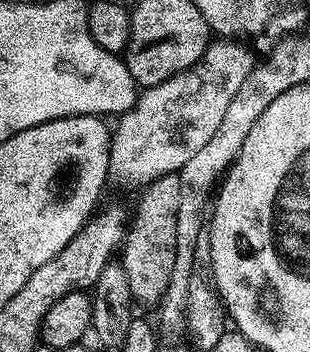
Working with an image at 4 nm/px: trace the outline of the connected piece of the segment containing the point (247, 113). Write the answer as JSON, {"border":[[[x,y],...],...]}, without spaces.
{"border":[[[263,68],[251,76],[251,80],[243,80],[243,88],[235,92],[235,100],[227,108],[223,115],[223,121],[215,131],[215,136],[183,164],[179,171],[179,213],[175,215],[175,264],[171,272],[171,280],[167,286],[167,292],[161,298],[159,309],[161,315],[159,322],[165,327],[169,322],[173,322],[173,312],[184,315],[187,302],[187,288],[193,275],[193,257],[195,256],[195,244],[203,232],[203,227],[207,222],[207,211],[211,206],[211,199],[218,189],[219,183],[225,177],[228,169],[237,158],[237,153],[243,148],[243,140],[247,140],[247,135],[251,133],[251,128],[255,128],[255,120],[263,116],[267,104],[287,92],[283,88],[283,68]]]}

